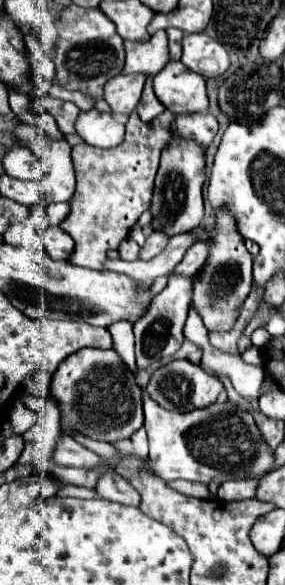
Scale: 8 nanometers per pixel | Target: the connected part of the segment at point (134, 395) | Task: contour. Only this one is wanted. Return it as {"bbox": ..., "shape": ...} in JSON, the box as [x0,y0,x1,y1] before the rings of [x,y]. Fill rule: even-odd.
{"bbox":[50,349,142,443],"shape":[[[82,349],[58,365],[50,395],[60,409],[60,435],[80,433],[90,439],[114,443],[142,427],[142,387],[114,349]]]}

